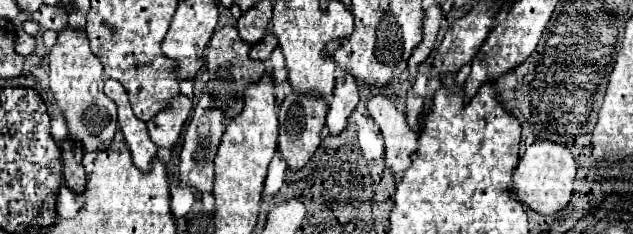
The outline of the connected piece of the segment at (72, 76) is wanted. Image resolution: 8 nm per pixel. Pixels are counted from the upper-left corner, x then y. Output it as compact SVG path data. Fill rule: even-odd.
M70 27L60 31L56 45L50 49L48 61L50 61L50 89L66 119L70 137L82 145L84 153L108 149L108 143L112 143L114 133L118 129L116 103L108 99L102 91L104 85L102 65L100 59L94 57L86 33L74 31Z

